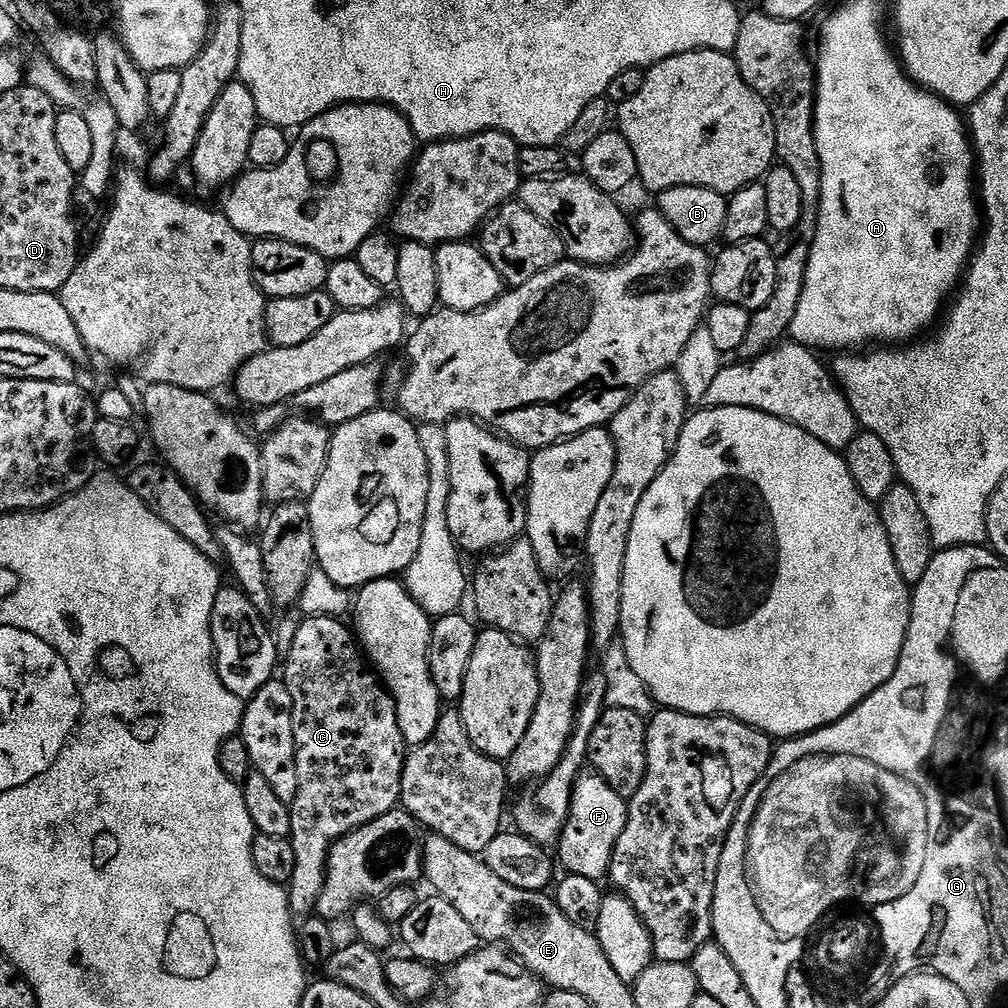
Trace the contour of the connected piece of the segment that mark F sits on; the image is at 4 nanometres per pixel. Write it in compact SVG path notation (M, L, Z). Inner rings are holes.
M581 774L576 779L576 785L572 791L572 801L570 802L570 814L566 826L560 835L558 851L560 851L560 860L558 856L558 864L565 869L565 873L581 876L582 878L590 878L597 882L603 881L608 876L608 867L612 861L614 854L614 846L618 846L618 838L622 838L622 830L626 826L626 818L628 817L628 800L619 796L614 790L610 790L610 786L601 776L595 774Z

